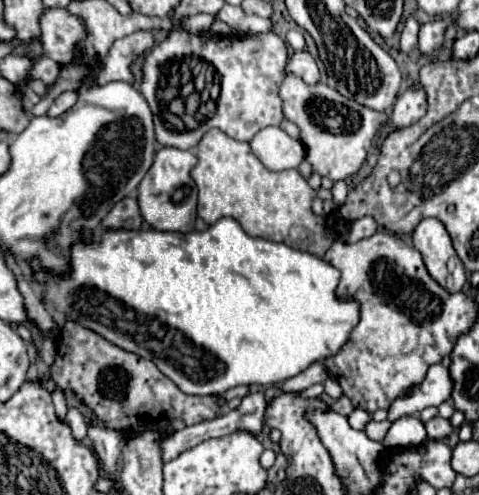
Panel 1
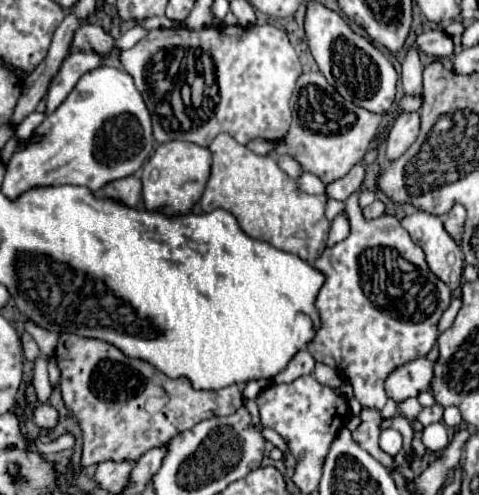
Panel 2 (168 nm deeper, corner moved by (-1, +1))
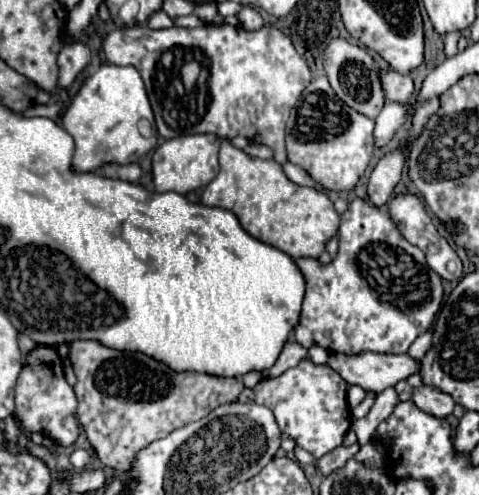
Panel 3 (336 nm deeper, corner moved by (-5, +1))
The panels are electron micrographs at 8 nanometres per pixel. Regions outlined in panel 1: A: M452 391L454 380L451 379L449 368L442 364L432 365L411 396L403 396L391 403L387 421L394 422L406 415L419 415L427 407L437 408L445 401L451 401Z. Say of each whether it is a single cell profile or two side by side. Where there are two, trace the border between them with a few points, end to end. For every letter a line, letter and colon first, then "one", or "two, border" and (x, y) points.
A: one

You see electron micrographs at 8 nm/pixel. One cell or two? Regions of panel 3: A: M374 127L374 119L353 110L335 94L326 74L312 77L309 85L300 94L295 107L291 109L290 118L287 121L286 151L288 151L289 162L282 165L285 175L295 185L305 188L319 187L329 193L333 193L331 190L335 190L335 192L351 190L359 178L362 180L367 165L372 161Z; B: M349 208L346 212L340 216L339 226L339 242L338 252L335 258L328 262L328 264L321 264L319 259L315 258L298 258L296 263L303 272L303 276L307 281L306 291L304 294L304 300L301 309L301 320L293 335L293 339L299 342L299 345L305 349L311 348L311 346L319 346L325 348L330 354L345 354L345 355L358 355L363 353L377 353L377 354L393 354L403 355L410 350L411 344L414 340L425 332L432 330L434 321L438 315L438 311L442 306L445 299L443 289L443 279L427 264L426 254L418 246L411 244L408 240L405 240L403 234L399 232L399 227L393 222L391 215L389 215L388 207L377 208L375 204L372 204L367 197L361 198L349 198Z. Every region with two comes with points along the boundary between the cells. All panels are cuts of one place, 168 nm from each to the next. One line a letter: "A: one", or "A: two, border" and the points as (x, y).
A: two, border (289, 162), (302, 167), (317, 186)
B: one

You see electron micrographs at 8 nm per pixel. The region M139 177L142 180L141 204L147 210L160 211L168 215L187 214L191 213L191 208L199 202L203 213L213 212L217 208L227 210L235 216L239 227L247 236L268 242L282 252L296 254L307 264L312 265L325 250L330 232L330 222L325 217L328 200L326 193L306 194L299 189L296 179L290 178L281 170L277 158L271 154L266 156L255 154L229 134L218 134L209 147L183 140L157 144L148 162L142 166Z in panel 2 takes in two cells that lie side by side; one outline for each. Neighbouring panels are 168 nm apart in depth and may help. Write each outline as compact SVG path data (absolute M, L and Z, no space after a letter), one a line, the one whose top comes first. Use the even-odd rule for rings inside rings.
M218 134L208 150L212 154L212 166L205 191L201 195L200 205L203 213L213 212L217 208L227 210L237 219L239 227L247 236L268 242L271 246L287 252L296 254L312 265L315 259L319 258L326 247L328 233L330 232L330 222L325 217L325 207L327 204L326 193L319 195L306 194L299 189L296 179L285 174L279 165L279 160L274 156L261 156L246 148L246 145L239 144L229 136L229 134Z
M183 140L157 144L139 174L142 180L141 204L147 210L160 211L168 215L191 213L191 208L200 201L205 191L211 166L212 154L208 147Z

